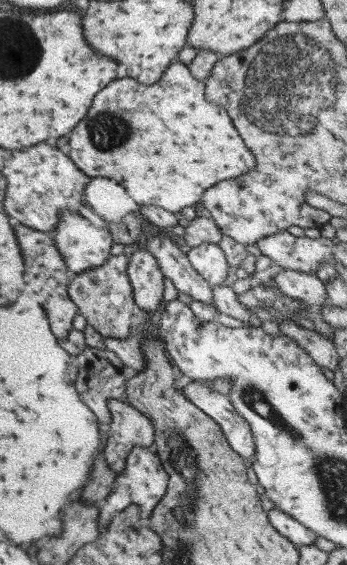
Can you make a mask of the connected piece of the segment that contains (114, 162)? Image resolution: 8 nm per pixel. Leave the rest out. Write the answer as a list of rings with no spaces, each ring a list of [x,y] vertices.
[[[185,65],[167,67],[163,79],[153,85],[141,85],[131,77],[115,79],[99,91],[87,119],[79,121],[79,125],[71,131],[68,156],[90,178],[114,179],[138,205],[161,207],[171,213],[192,210],[197,202],[202,201],[205,189],[217,185],[219,181],[245,175],[256,164],[253,153],[245,147],[227,111],[207,103],[205,95],[204,81],[195,79]]]

